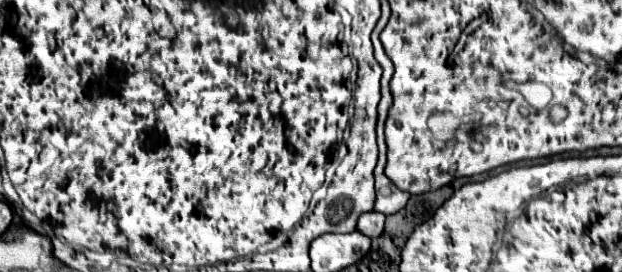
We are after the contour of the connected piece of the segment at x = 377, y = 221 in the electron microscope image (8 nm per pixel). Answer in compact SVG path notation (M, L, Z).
M364 212L364 214L360 216L356 228L358 228L362 234L366 234L366 236L376 238L376 236L380 236L382 230L384 230L384 220L386 220L386 216L380 214L380 212Z

